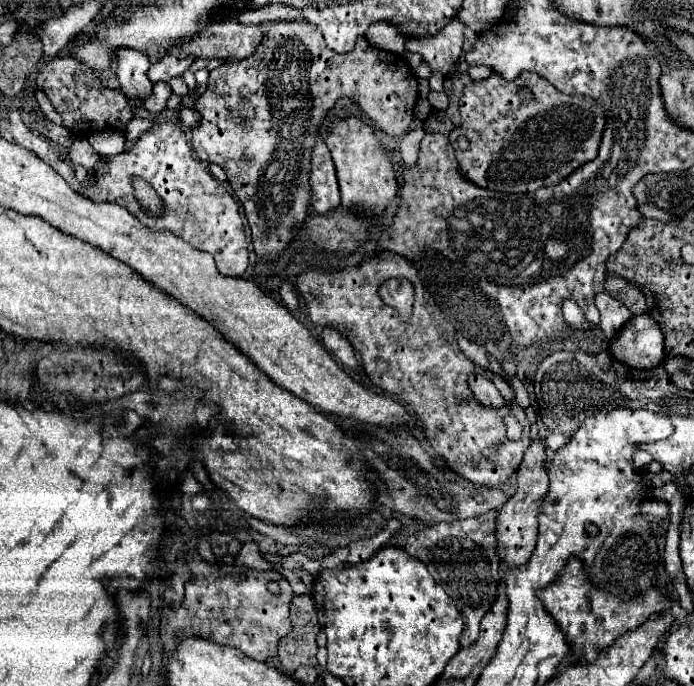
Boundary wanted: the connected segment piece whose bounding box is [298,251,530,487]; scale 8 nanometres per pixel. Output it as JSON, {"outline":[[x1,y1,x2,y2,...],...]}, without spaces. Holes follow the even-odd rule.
{"outline":[[382,251,360,267,352,267,336,275,308,271,300,277,298,293,306,297,314,323,334,327,352,343,372,383,410,405,410,409,426,425,430,445,446,459,448,465,452,465,452,469,456,469,456,473,486,487,506,483,516,473,522,455,530,445,530,421,526,419,524,409,514,401,514,391,512,387,508,391,508,383,502,377,480,369,460,351,452,323,444,317,434,295,428,293,418,271,412,269,406,257],[390,277,406,277,414,285,416,303,412,323,400,323,396,311,384,305,378,295,378,287],[476,371,486,375,498,387,508,405,490,409,476,403,472,391,468,389,468,375],[508,413,516,415,524,427,524,437,520,441,508,441,504,437,506,427,502,417],[484,447,494,447,494,453,486,459,482,457]]}

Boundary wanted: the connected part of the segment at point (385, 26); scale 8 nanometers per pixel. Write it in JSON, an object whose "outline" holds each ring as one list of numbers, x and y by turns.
{"outline":[[378,21,372,27,368,27,366,37,372,45,384,49,384,51,394,51,394,53,402,53,404,51,404,43,406,37,388,21]]}

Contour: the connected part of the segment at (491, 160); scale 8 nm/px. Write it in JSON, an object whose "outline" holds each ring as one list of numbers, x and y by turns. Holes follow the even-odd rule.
{"outline":[[522,71,514,81,506,81,498,73,470,81,460,97,460,115,460,129,450,133,460,173,476,187,504,193,528,193,560,183,598,155,606,129,602,101,566,95,534,71],[522,87,530,89,532,99,520,97],[458,137,470,141,468,151,458,147]]}

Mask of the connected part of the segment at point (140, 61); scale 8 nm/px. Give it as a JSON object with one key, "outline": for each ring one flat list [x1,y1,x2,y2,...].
{"outline":[[120,49,120,53,116,53,116,61,116,75,124,93,134,101,144,101,144,97,152,93,152,81,146,77,150,59,144,59,144,55,134,49]]}

